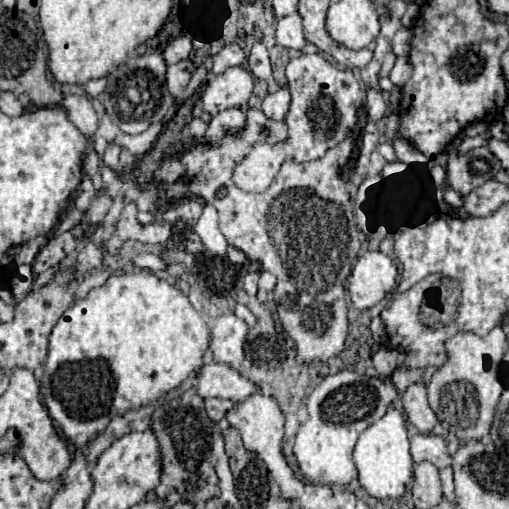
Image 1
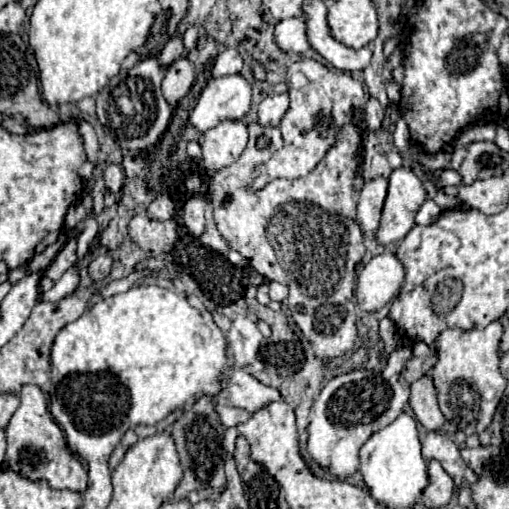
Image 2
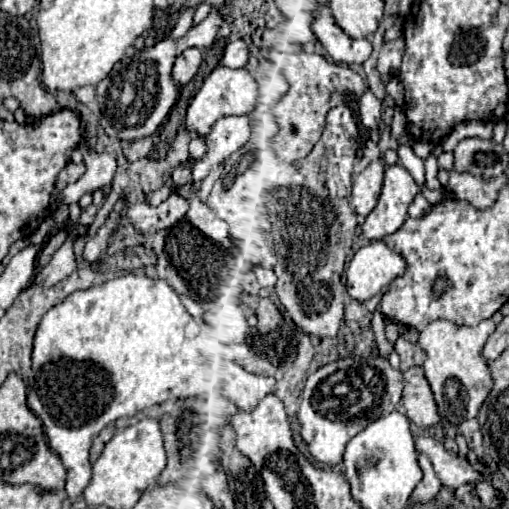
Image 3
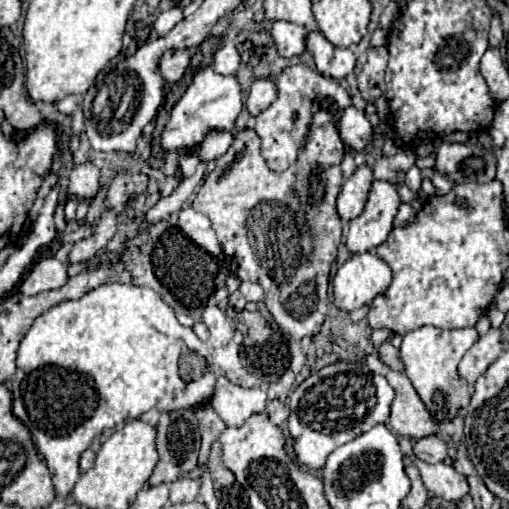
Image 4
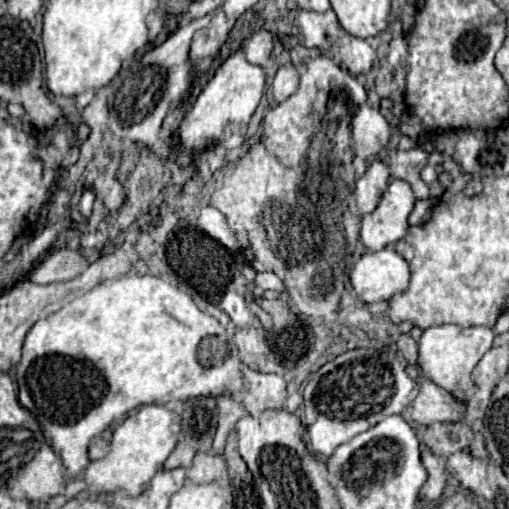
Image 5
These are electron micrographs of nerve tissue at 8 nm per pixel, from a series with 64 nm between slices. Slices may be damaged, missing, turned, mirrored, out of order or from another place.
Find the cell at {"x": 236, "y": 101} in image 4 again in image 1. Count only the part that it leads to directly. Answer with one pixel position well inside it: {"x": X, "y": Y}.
{"x": 232, "y": 88}

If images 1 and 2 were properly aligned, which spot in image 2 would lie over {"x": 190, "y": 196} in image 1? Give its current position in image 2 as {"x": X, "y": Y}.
{"x": 190, "y": 207}

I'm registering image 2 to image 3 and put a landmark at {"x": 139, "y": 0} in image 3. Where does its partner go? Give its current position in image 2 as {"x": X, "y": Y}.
{"x": 132, "y": 13}

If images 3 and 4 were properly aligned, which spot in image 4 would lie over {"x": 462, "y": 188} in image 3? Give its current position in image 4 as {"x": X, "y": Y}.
{"x": 445, "y": 197}

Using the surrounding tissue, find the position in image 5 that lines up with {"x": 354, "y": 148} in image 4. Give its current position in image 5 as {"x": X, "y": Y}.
{"x": 367, "y": 145}

